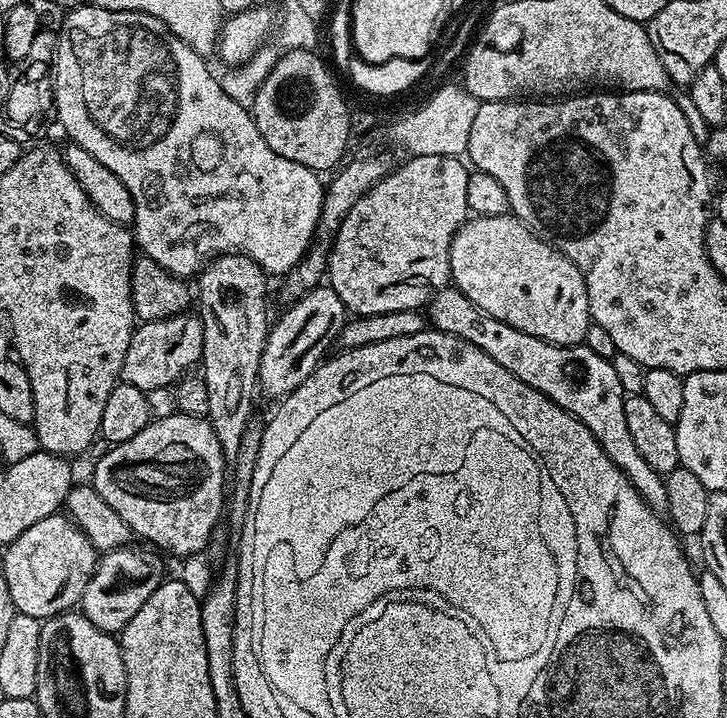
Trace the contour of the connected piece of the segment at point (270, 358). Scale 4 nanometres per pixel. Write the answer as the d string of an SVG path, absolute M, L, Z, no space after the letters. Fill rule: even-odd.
M330 286L310 290L302 298L291 301L287 307L277 320L275 317L274 323L269 327L262 350L258 388L261 393L264 391L266 395L276 396L275 398L288 396L298 386L302 386L306 378L314 375L333 351L346 321L342 298L338 298Z

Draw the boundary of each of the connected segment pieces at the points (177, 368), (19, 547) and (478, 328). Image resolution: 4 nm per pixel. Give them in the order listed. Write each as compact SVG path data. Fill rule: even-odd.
M185 310L170 318L146 320L133 328L130 346L126 346L120 380L145 394L152 394L159 388L171 389L189 375L201 363L203 354L203 322L199 315L191 316L190 313Z
M64 514L34 522L30 530L18 534L15 542L7 545L3 552L2 566L6 570L6 586L10 586L13 609L41 622L79 605L98 559L90 538Z
M455 286L437 291L427 305L426 316L435 331L457 336L478 346L478 350L490 354L498 366L510 370L514 378L546 394L546 398L562 406L562 410L578 418L578 422L586 425L594 438L598 438L610 462L624 471L640 497L654 511L666 513L665 477L654 471L646 463L646 458L638 454L638 446L634 446L634 438L626 426L626 394L622 390L622 382L618 382L618 374L614 374L614 366L609 357L594 354L594 350L590 350L585 343L551 344L542 338L534 338L534 334L522 334L522 330L514 330L514 326L506 326L506 322L498 322L498 318L486 314L482 306L474 306L474 302L470 302L470 298L466 298L466 294L462 294Z

